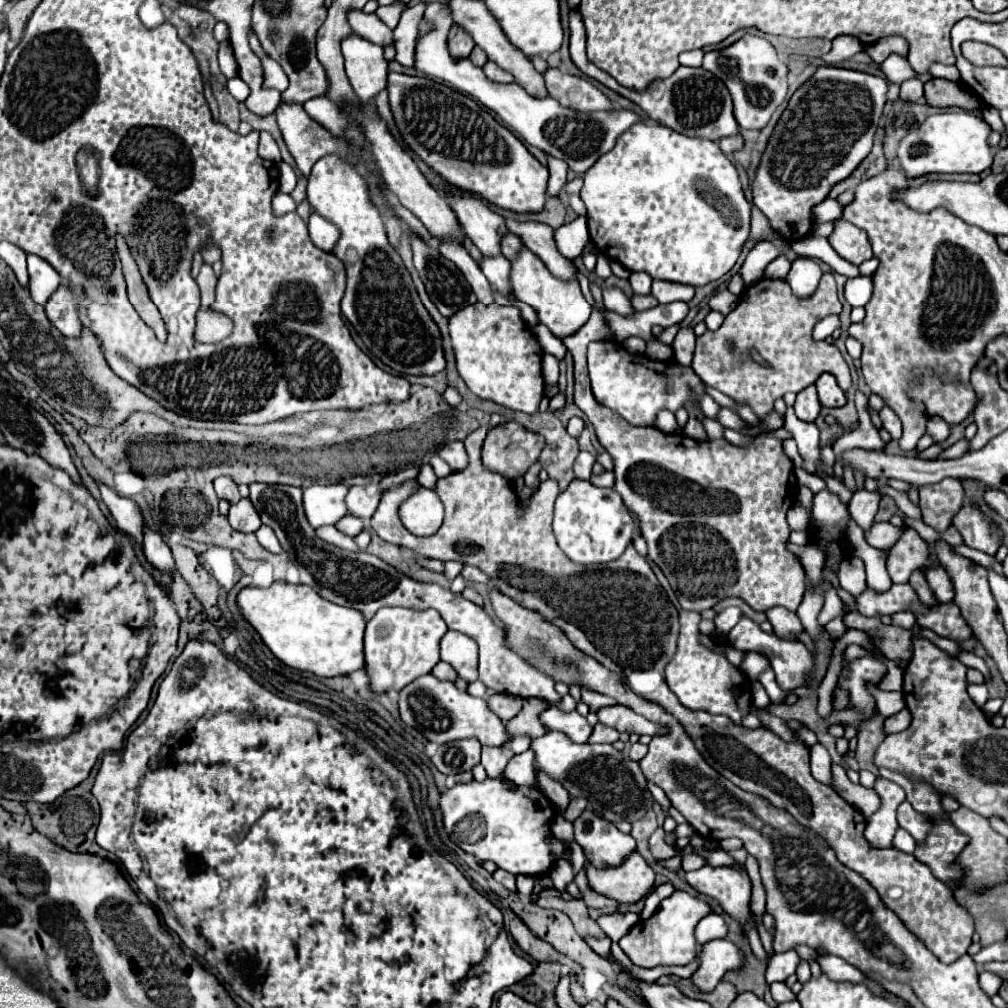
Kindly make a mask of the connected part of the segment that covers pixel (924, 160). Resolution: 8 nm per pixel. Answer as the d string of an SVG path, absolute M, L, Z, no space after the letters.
M935 113L929 115L919 129L901 139L897 159L909 177L925 173L981 173L991 167L995 157L995 149L989 145L989 135L991 125L975 113Z

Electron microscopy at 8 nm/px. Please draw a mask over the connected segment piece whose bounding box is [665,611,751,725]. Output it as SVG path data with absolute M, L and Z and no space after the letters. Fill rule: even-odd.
M681 611L679 613L679 643L677 643L677 653L669 661L665 675L669 689L679 697L679 701L685 707L691 709L703 709L715 715L725 715L739 725L743 716L750 712L751 707L751 687L747 677L729 663L725 653L717 649L709 649L699 641L699 623L701 615L695 611ZM734 683L742 683L734 685Z

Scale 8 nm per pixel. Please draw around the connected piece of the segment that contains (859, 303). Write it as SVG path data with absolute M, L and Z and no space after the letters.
M855 277L847 279L845 283L845 299L851 307L865 307L867 301L871 299L873 283L871 277Z

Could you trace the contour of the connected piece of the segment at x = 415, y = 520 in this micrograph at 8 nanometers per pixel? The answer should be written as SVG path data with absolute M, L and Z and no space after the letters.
M419 489L399 507L403 525L415 535L433 535L443 523L443 505L429 489Z

